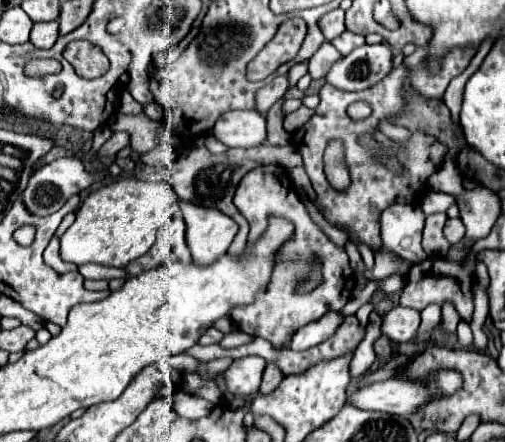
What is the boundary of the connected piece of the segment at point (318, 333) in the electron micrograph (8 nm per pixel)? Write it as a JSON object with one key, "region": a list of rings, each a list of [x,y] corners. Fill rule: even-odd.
{"region":[[[328,311],[322,319],[302,327],[294,335],[294,339],[290,343],[290,349],[304,351],[308,347],[314,347],[316,343],[322,343],[324,339],[328,339],[328,335],[336,333],[336,327],[340,327],[342,321],[344,321],[344,313],[342,311]]]}

